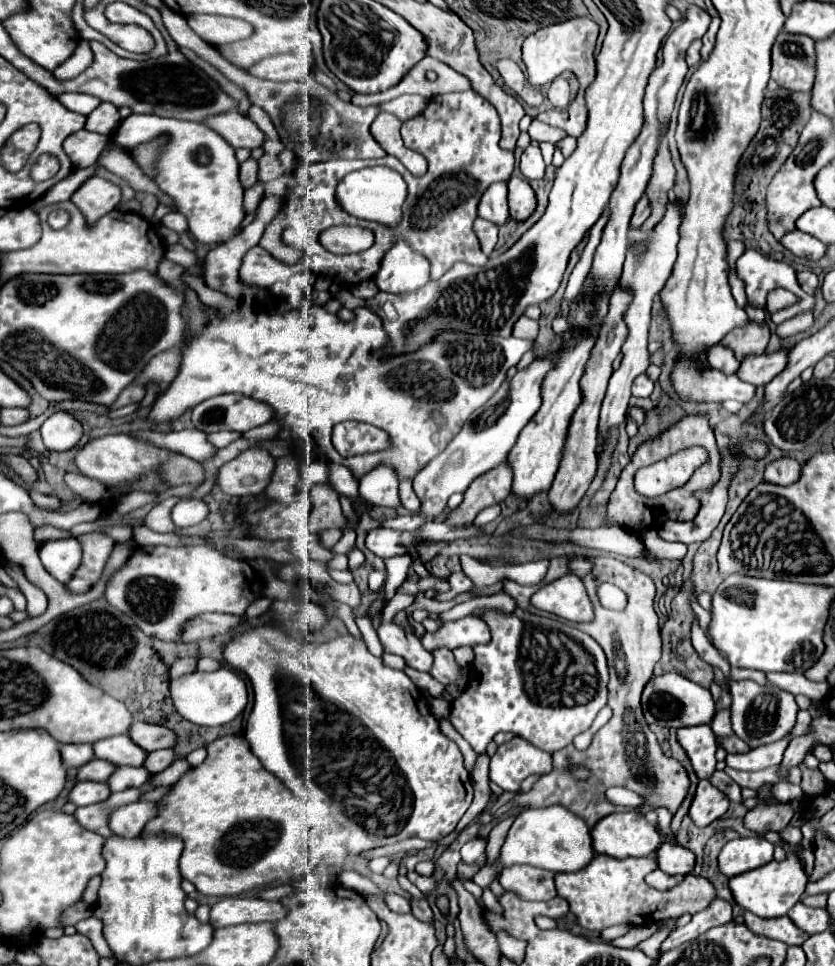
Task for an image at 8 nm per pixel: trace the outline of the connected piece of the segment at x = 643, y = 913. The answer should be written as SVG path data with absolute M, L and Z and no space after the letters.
M595 853L593 861L581 873L557 873L555 887L557 895L567 899L571 905L571 913L577 917L579 925L587 931L603 931L605 927L629 923L629 925L643 925L643 923L661 923L669 917L681 917L683 913L697 913L705 909L715 899L713 885L695 875L685 875L683 885L677 885L669 891L653 889L645 883L645 875L657 869L653 857L607 857Z

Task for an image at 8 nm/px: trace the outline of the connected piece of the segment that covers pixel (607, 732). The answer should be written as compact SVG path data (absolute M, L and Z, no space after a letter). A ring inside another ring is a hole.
M587 557L591 561L591 571L585 575L585 589L593 603L595 617L587 623L573 623L579 631L591 635L601 649L607 655L609 663L609 707L613 711L611 719L593 735L591 745L585 751L577 751L573 745L567 745L565 749L559 749L553 753L553 771L543 775L529 793L523 793L513 799L513 803L501 807L497 813L505 813L513 805L525 805L525 807L547 807L561 803L567 809L573 809L579 817L587 821L589 827L593 827L599 819L613 813L613 809L625 809L617 807L607 801L605 791L613 785L627 787L641 795L643 805L631 807L633 811L647 815L659 807L665 807L671 811L671 815L677 813L683 799L689 795L689 775L687 769L671 757L663 755L661 745L657 743L657 737L653 731L649 731L647 721L641 713L641 691L645 683L653 675L655 663L661 659L661 635L657 625L657 613L653 611L653 597L655 597L655 583L649 575L643 571L625 565L623 561L611 559L611 557ZM603 581L613 583L627 595L627 605L623 611L605 609L597 595L595 587ZM569 763L583 763L591 769L589 781L581 783L575 781L567 765Z

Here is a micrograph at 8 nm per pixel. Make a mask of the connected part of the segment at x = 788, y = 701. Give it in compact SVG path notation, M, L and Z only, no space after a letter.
M729 679L731 689L731 723L737 737L741 737L751 747L759 747L765 743L779 741L791 733L791 725L797 719L797 703L795 697L775 685L759 685L755 681L735 681Z

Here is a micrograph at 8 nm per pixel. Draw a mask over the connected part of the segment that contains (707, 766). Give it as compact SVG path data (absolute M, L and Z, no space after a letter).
M711 725L681 727L677 731L677 739L687 751L699 779L709 779L715 773L715 747L719 745L719 739L715 737Z

